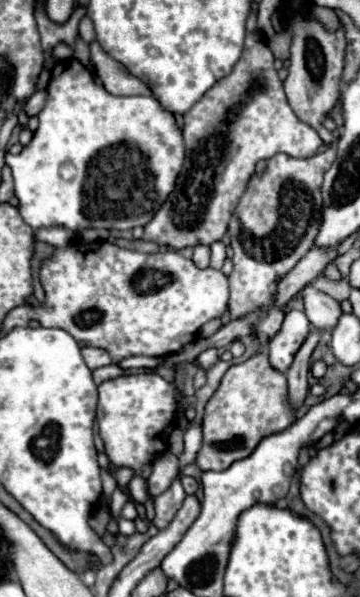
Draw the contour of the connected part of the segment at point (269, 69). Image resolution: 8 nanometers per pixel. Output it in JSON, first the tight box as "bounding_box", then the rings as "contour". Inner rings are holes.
{"bounding_box":[143,33,323,249],"contour":[[[247,33],[243,55],[231,75],[217,81],[201,101],[183,115],[183,137],[187,147],[185,165],[173,193],[143,227],[143,241],[173,249],[221,241],[227,233],[227,223],[235,205],[255,173],[255,163],[265,161],[275,153],[311,157],[323,145],[319,133],[299,121],[289,107],[283,83],[273,67],[273,53],[263,41],[263,35]]]}

